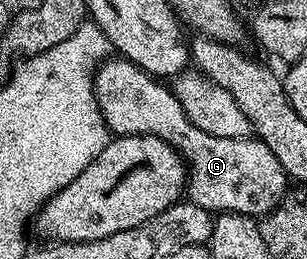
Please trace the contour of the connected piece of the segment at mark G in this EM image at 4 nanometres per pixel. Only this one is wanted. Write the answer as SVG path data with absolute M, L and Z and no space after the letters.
M109 58L97 69L93 78L93 95L97 97L101 111L105 113L105 122L110 133L118 136L162 136L185 161L187 179L185 192L190 204L203 206L210 214L238 212L254 218L264 217L277 205L287 191L287 177L279 158L258 138L240 136L239 138L219 138L195 126L187 118L181 103L164 83L158 82L138 64L132 64L124 58Z

